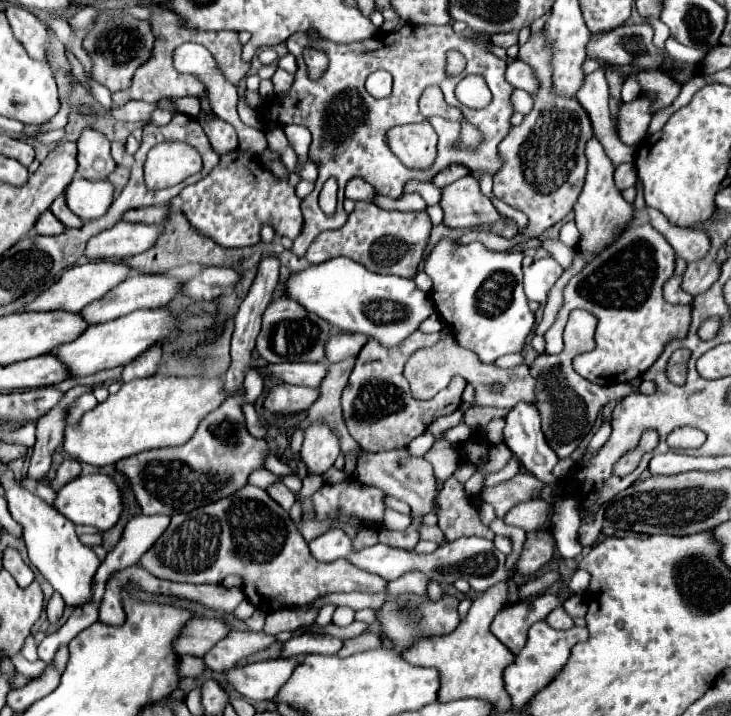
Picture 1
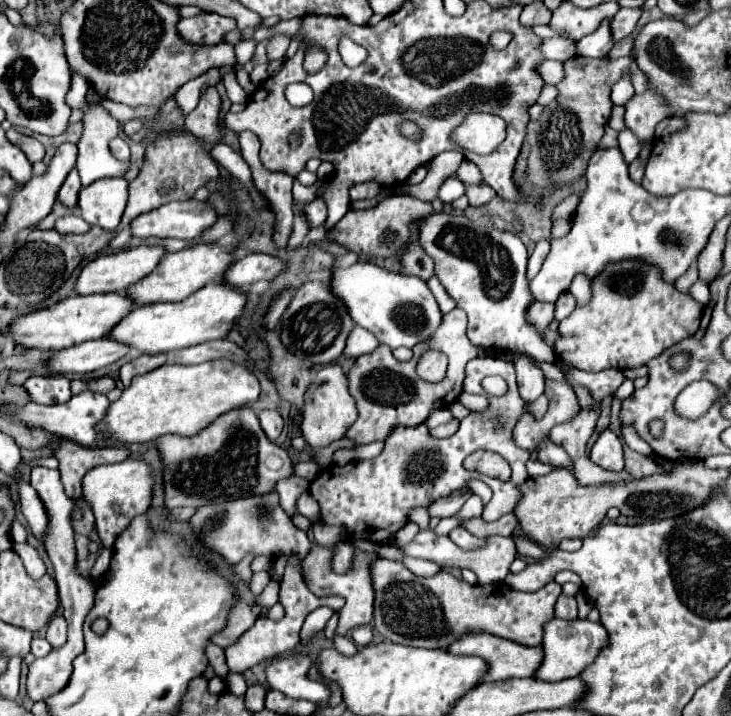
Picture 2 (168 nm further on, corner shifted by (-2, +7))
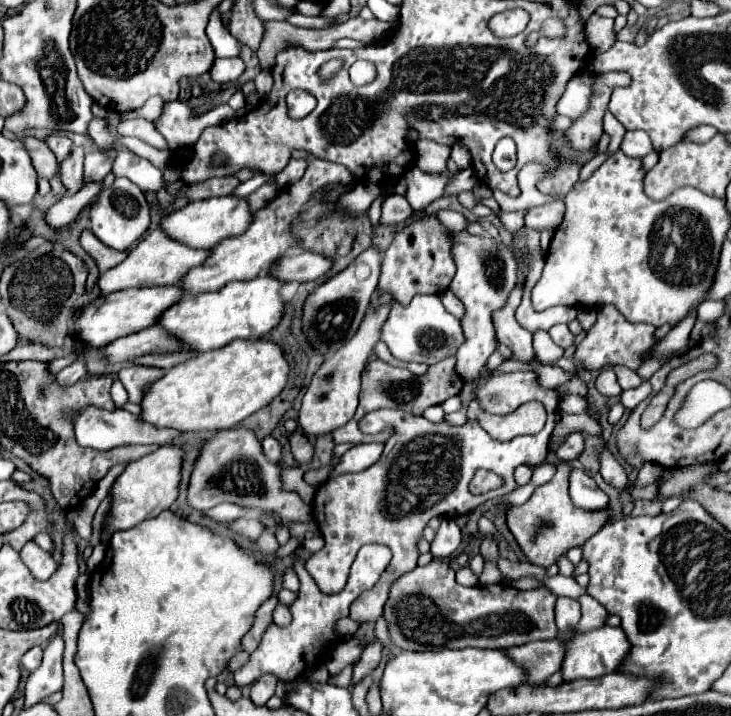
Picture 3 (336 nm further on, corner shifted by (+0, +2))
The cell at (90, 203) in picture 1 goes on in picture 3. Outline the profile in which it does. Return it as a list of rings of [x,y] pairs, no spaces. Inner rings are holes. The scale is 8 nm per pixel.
[[[115,178],[109,190],[103,190],[97,202],[91,206],[91,232],[109,248],[129,250],[151,226],[151,206],[145,194],[127,178]]]

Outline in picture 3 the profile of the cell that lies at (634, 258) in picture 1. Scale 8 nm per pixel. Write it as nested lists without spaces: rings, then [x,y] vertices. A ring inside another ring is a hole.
[[[603,306],[597,312],[597,322],[595,326],[587,332],[583,342],[577,346],[575,360],[583,362],[587,370],[601,370],[607,366],[623,364],[631,370],[637,370],[637,366],[643,362],[643,354],[657,342],[655,336],[655,326],[651,324],[631,324],[623,320],[623,316],[613,308],[613,306]]]

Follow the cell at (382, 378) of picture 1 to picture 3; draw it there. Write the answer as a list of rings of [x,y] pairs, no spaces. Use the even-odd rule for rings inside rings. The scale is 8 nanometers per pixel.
[[[453,356],[433,364],[429,368],[429,372],[423,374],[423,376],[415,376],[405,368],[393,368],[383,360],[371,360],[367,364],[365,372],[363,372],[359,408],[357,408],[355,416],[349,420],[349,424],[345,424],[345,426],[341,426],[333,432],[333,440],[335,440],[335,444],[343,444],[343,442],[359,442],[359,444],[381,442],[381,438],[377,438],[377,434],[367,436],[357,428],[357,422],[361,420],[363,414],[367,414],[371,410],[377,410],[377,408],[399,408],[399,410],[411,412],[415,416],[421,416],[425,412],[425,408],[435,406],[435,404],[443,404],[447,398],[459,394],[461,386],[463,386],[463,382],[461,382],[459,374],[455,372],[455,358]]]

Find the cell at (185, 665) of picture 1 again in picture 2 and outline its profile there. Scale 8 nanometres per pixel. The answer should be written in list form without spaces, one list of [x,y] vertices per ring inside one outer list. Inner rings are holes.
[[[211,643],[211,645],[207,645],[207,647],[205,647],[205,653],[207,653],[209,665],[213,667],[215,675],[217,675],[217,677],[221,677],[221,679],[227,679],[229,669],[227,669],[227,665],[225,665],[225,655],[223,655],[223,649]]]

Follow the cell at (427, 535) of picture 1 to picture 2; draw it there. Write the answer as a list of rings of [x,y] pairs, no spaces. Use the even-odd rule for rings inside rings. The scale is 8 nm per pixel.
[[[457,527],[457,529],[453,529],[451,533],[449,533],[449,537],[459,545],[459,547],[463,547],[463,549],[477,549],[477,547],[481,547],[485,541],[483,539],[477,539],[477,537],[473,537],[469,531],[465,531],[463,527]]]

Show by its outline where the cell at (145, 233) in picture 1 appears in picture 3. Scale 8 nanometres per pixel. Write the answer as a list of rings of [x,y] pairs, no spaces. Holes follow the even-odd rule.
[[[221,196],[221,198],[207,198],[207,200],[191,202],[189,206],[165,216],[161,222],[163,222],[163,230],[171,238],[175,238],[183,244],[189,244],[191,248],[211,248],[225,238],[241,236],[243,232],[247,232],[247,228],[251,226],[251,220],[253,220],[253,212],[249,208],[247,198]]]

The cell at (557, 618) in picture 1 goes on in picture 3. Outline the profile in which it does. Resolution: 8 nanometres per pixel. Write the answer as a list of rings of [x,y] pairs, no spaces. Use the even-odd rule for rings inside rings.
[[[557,598],[557,608],[555,608],[555,622],[559,632],[575,630],[577,622],[581,618],[581,606],[573,598]]]

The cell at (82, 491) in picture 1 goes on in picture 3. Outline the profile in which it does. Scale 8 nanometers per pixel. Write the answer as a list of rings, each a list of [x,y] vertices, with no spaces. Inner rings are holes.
[[[161,446],[157,452],[147,454],[131,464],[127,464],[125,472],[117,478],[117,482],[111,488],[113,502],[109,506],[109,524],[105,528],[105,534],[101,540],[107,542],[113,532],[133,528],[135,524],[159,516],[163,510],[167,510],[179,496],[179,484],[181,484],[181,466],[183,466],[185,450],[181,446]]]

